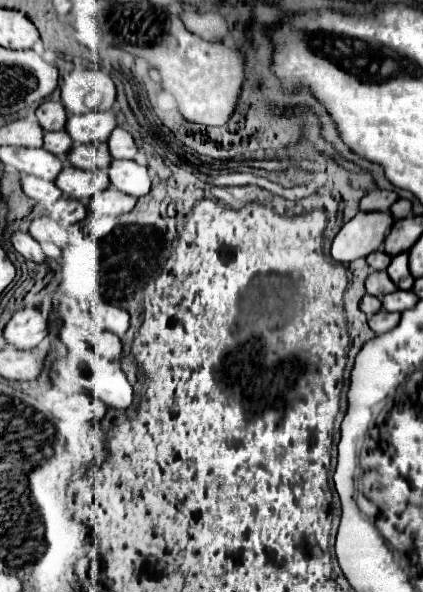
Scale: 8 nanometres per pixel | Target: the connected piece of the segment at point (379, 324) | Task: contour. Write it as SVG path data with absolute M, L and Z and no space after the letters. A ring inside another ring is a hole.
M380 310L372 318L368 318L368 326L376 334L384 334L384 332L392 330L398 322L400 322L400 314L398 312L386 312L386 310Z

